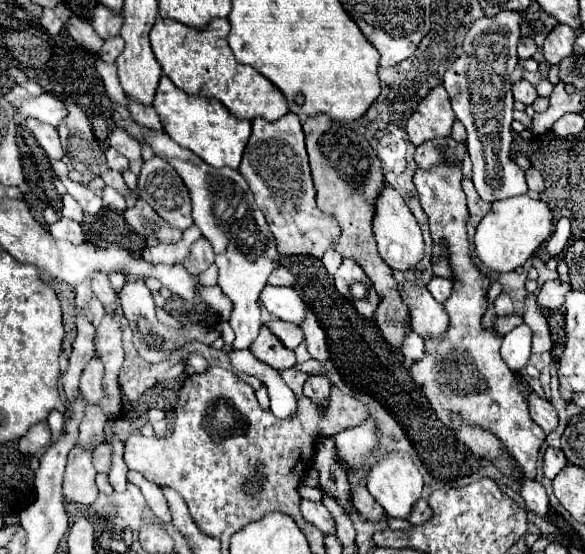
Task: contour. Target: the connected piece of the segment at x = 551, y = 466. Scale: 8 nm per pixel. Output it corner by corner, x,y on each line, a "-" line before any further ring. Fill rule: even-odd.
547,447
545,457
543,457
543,471
545,471
545,477
553,479
565,465
567,465
567,459
565,459
563,451
561,451
561,449
553,449
553,447

